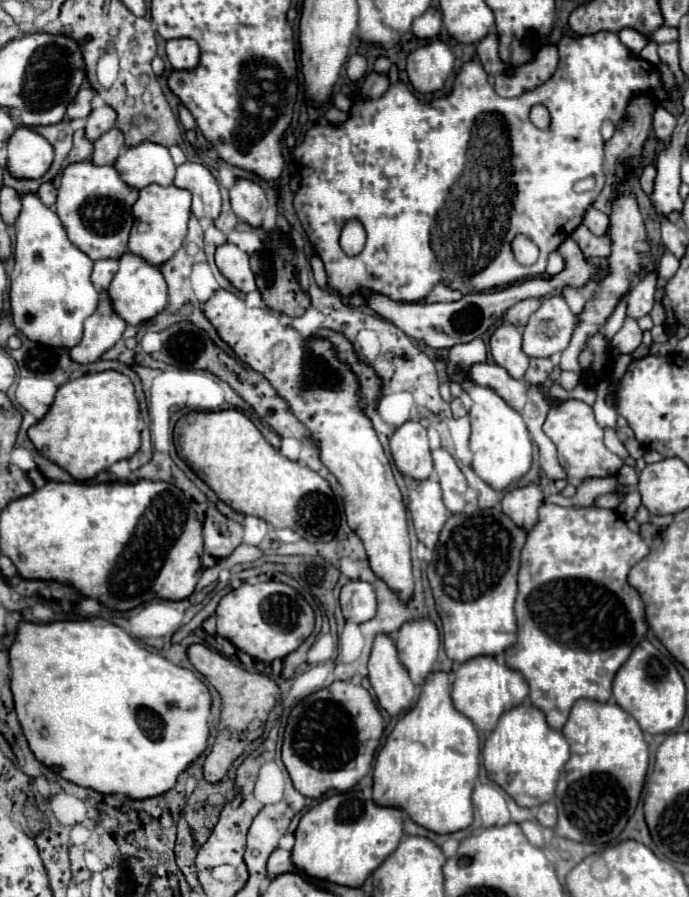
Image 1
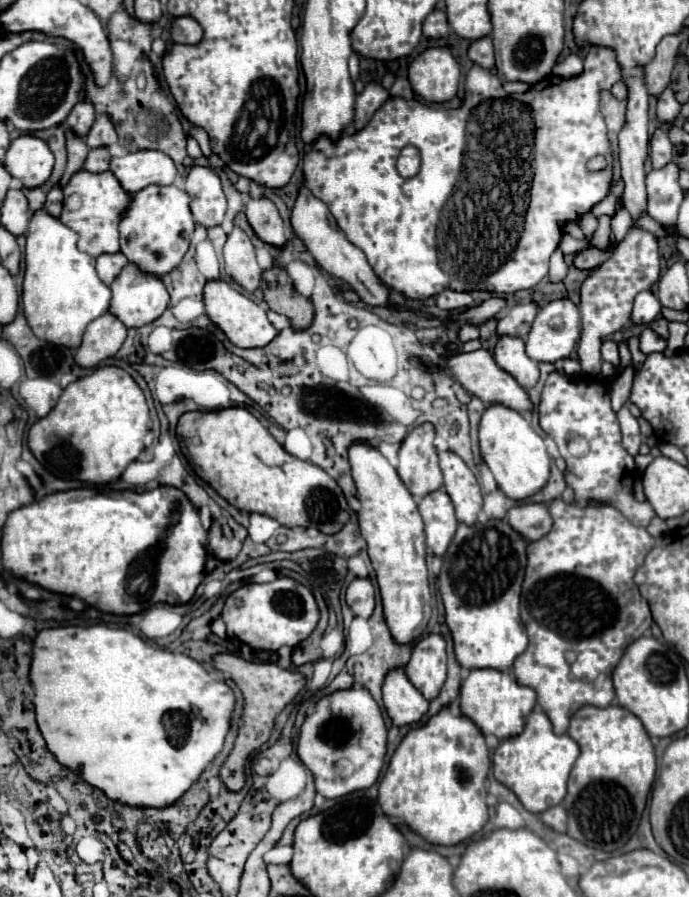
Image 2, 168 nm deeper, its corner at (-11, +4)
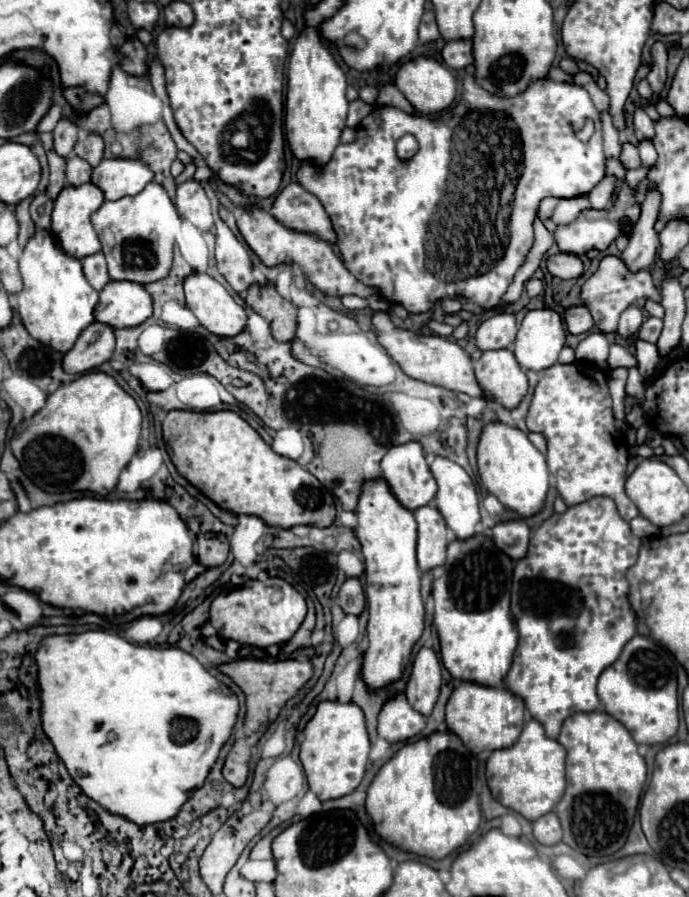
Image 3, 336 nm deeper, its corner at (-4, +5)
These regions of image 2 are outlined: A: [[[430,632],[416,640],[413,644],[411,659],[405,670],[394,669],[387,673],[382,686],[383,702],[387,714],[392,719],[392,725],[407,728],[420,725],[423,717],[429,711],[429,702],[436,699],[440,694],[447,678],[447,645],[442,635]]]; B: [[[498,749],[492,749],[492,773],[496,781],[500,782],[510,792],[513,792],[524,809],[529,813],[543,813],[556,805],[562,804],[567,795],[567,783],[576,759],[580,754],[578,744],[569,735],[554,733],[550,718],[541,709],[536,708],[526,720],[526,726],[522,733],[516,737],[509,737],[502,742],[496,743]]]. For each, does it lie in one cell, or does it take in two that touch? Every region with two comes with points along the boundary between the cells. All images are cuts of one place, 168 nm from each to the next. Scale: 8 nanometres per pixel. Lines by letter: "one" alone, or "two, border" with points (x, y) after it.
A: two, border (405, 670), (404, 672), (409, 682), (429, 701)
B: one

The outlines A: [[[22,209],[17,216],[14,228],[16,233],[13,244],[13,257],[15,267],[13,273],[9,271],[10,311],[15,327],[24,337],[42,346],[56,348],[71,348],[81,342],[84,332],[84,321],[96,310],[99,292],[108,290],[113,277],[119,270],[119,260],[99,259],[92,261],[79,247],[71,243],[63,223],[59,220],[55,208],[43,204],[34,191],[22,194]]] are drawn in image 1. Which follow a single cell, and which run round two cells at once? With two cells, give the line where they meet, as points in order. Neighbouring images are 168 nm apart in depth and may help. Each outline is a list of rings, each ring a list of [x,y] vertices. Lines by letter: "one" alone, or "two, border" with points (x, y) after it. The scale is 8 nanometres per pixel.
A: two, border (94, 262), (90, 281), (98, 292)

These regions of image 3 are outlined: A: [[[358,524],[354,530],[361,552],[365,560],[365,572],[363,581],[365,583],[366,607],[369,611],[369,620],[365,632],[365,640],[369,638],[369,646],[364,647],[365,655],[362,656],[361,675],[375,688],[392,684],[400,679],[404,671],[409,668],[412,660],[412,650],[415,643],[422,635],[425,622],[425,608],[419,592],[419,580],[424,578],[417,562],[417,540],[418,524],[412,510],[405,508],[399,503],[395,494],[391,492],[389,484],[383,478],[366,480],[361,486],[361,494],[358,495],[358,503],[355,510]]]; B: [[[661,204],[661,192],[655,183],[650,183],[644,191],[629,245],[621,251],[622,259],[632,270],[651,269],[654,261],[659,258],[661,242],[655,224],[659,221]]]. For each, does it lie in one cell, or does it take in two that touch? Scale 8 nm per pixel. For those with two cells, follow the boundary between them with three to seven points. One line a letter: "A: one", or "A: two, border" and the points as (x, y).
A: one
B: one

